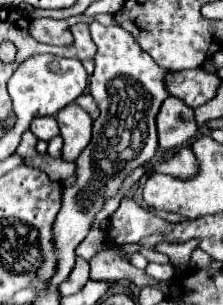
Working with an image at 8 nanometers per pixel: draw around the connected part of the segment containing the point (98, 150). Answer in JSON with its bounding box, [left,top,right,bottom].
[53,21,169,287]

